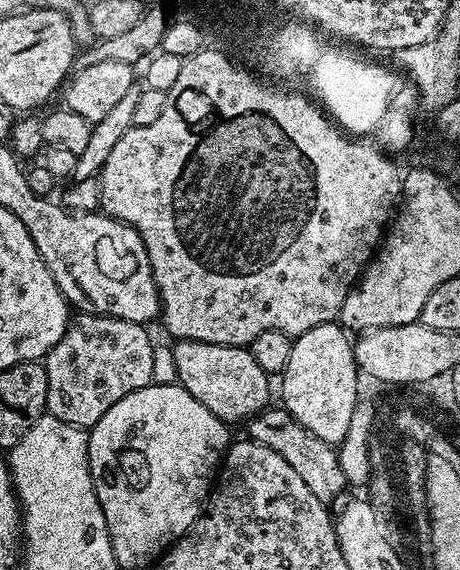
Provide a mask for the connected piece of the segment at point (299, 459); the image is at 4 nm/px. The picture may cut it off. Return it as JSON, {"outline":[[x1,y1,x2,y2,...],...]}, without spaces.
{"outline":[[282,407,262,409,246,422,245,428,246,436,250,440,277,451,277,455,281,455,281,459,285,459,285,463,289,463,289,467,293,467,293,471,297,471,301,479,305,479,305,484,309,491,313,491,313,495,330,499,341,496,345,491,348,492,349,486,345,479,345,471,341,471,336,446,325,443,325,439,317,439,313,431,301,427,301,423,293,419,289,410]]}

